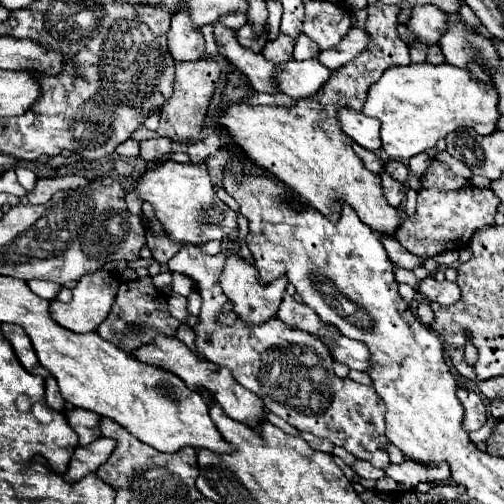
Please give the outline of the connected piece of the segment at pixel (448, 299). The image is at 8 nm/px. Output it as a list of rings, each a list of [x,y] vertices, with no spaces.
[[[432,276],[424,278],[418,282],[416,292],[430,302],[438,302],[438,304],[456,304],[460,300],[460,290],[454,282],[438,282]]]

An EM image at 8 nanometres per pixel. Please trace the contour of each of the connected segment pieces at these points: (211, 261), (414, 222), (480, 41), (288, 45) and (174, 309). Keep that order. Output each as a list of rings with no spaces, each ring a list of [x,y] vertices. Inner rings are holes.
[[[186,244],[182,246],[172,260],[168,260],[168,270],[174,270],[178,274],[184,274],[186,278],[190,278],[194,282],[196,292],[202,298],[202,306],[198,318],[200,322],[192,328],[196,334],[196,350],[210,362],[218,364],[218,366],[226,366],[236,382],[240,382],[244,388],[252,390],[254,394],[258,394],[266,408],[274,414],[278,414],[280,418],[284,418],[288,424],[292,424],[296,430],[300,432],[310,432],[318,438],[328,438],[334,446],[342,446],[346,448],[352,456],[356,456],[358,460],[368,460],[370,464],[374,464],[376,468],[386,468],[390,466],[388,460],[388,440],[384,436],[384,406],[382,400],[376,396],[376,392],[370,386],[358,384],[350,378],[340,380],[334,370],[332,370],[332,360],[330,360],[330,352],[326,350],[326,346],[318,340],[318,336],[302,332],[302,330],[294,330],[290,326],[286,326],[284,322],[280,322],[278,318],[272,318],[260,326],[244,326],[242,320],[236,320],[232,326],[222,326],[218,322],[218,314],[222,310],[227,298],[220,286],[220,274],[226,262],[226,254],[220,252],[216,256],[210,256],[206,252],[200,250],[200,246],[192,246]]]
[[[466,186],[462,190],[438,190],[420,188],[414,214],[400,226],[396,240],[414,256],[432,258],[446,250],[462,250],[468,246],[472,234],[478,228],[490,226],[500,204],[498,196],[490,188]]]
[[[458,14],[448,16],[448,32],[440,38],[440,44],[446,62],[452,66],[466,68],[470,60],[478,60],[488,74],[490,68],[498,68],[498,54],[490,38],[484,38],[470,30],[458,20]]]
[[[280,34],[274,42],[268,42],[268,44],[264,46],[262,54],[264,54],[266,60],[270,60],[270,62],[274,62],[274,64],[282,64],[282,62],[292,60],[292,50],[294,50],[292,38]]]
[[[170,294],[170,296],[168,296],[168,312],[170,312],[176,320],[184,322],[184,320],[188,318],[186,298],[182,298],[180,294]]]

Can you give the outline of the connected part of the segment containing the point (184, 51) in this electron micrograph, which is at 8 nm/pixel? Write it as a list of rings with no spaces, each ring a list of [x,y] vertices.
[[[180,10],[172,16],[168,52],[174,60],[200,60],[204,56],[204,36],[194,28],[186,10]]]

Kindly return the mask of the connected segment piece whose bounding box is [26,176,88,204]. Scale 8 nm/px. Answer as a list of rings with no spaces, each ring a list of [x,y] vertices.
[[[56,176],[56,178],[40,178],[32,192],[28,192],[30,204],[46,204],[54,192],[68,190],[68,188],[80,188],[86,186],[88,180],[80,176]]]

